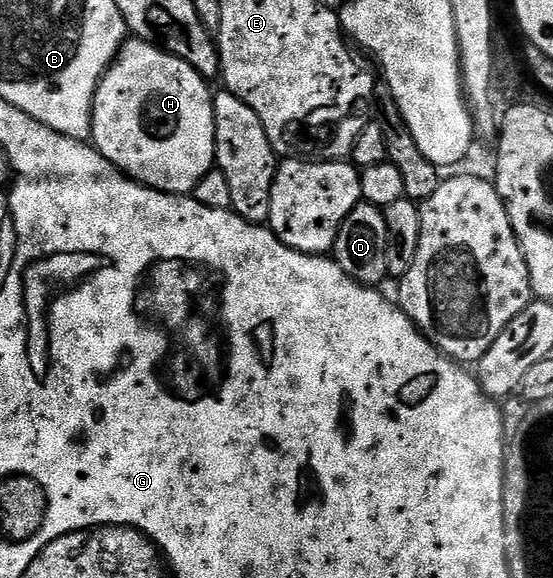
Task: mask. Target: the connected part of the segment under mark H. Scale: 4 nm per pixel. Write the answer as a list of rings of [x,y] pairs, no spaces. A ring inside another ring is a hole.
[[[139,39],[125,40],[116,53],[116,58],[109,65],[104,73],[103,79],[98,83],[96,94],[92,100],[92,135],[91,144],[101,153],[106,160],[122,173],[128,174],[133,181],[147,185],[150,189],[157,189],[163,193],[179,193],[181,195],[191,195],[194,187],[198,187],[198,182],[202,175],[206,175],[216,164],[216,128],[214,127],[214,107],[212,106],[213,90],[208,90],[209,82],[200,76],[190,63],[175,57],[173,53],[167,53],[164,49],[159,49],[156,45],[151,45],[149,41]]]

